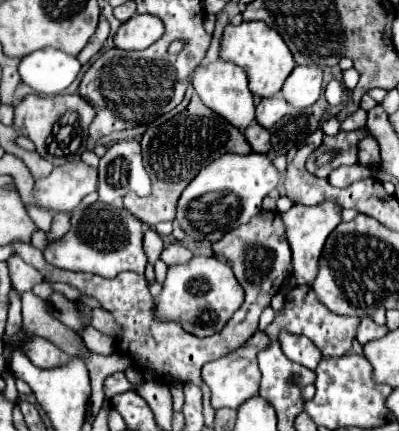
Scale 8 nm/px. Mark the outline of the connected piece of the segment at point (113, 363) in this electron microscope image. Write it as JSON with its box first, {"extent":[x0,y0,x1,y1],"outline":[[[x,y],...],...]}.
{"extent":[82,353,132,415],"outline":[[[86,353],[82,357],[82,361],[86,363],[88,371],[90,371],[90,381],[92,381],[92,397],[90,397],[90,411],[92,415],[96,415],[102,407],[104,401],[104,393],[102,393],[102,383],[104,377],[116,373],[116,371],[126,371],[132,363],[128,361],[128,357],[120,357],[120,355],[98,355],[98,353]]]}

